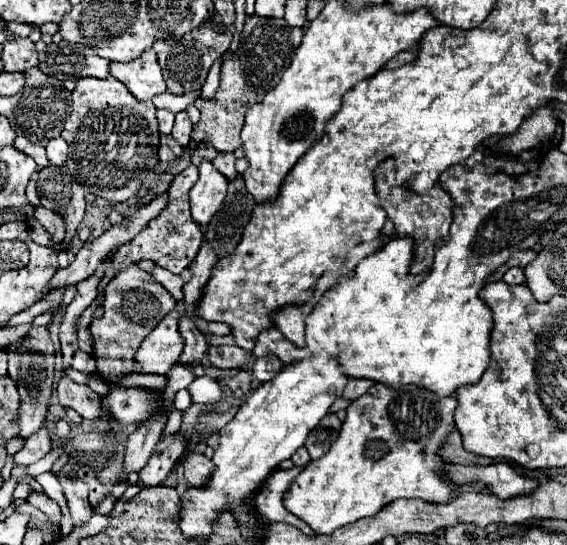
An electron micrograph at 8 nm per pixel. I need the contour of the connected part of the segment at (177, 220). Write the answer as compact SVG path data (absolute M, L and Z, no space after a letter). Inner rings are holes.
M193 164L175 176L175 180L169 186L171 196L169 196L167 208L155 220L151 220L151 224L141 234L137 234L131 242L127 242L125 246L121 246L115 252L115 256L113 256L115 272L119 272L119 270L127 268L129 264L135 264L143 258L153 260L157 266L167 268L173 274L181 274L185 268L189 268L189 264L195 260L195 254L199 252L201 242L203 242L203 232L201 232L199 224L191 220L189 196L187 196L191 186L197 182L197 176L199 176L199 170Z

